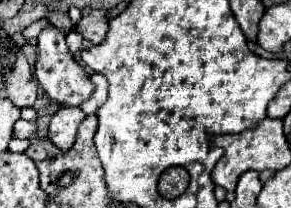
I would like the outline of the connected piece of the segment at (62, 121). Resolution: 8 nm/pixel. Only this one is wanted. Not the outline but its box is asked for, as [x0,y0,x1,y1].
[48,108,86,150]

